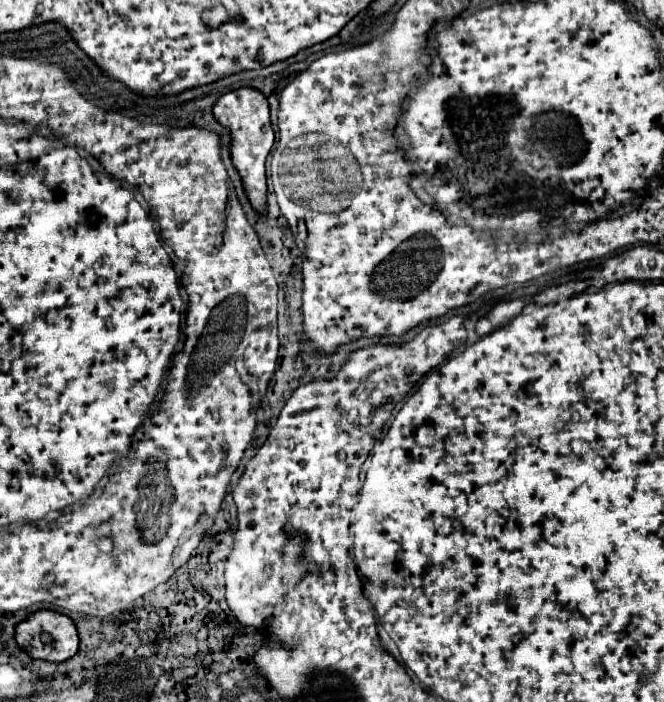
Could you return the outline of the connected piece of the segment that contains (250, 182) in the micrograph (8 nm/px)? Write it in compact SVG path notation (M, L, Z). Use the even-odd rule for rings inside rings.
M242 87L236 91L230 91L222 95L214 103L214 117L230 129L232 133L232 163L238 169L244 189L248 193L250 203L258 211L266 211L266 171L264 171L264 161L274 145L274 131L270 125L270 109L268 109L268 99L264 93L252 87Z

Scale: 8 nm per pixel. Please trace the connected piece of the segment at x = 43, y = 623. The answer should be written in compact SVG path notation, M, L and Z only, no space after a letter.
M36 611L16 627L18 645L32 657L60 663L78 653L78 631L70 617L56 611Z

